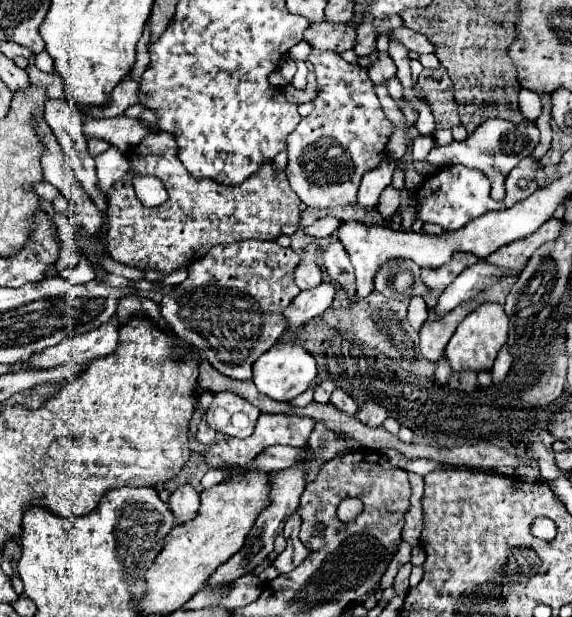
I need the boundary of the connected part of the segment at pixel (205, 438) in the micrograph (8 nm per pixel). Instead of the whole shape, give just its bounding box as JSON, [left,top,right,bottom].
[197,418,215,444]

